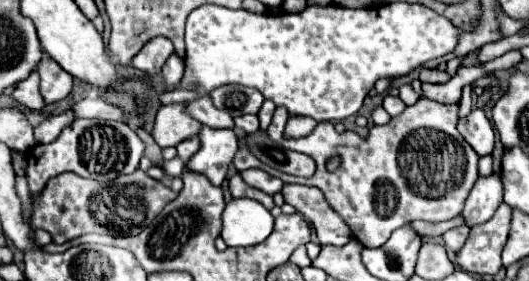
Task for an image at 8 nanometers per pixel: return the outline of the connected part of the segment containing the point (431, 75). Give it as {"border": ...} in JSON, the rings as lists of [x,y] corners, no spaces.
{"border":[[[421,70],[419,72],[419,80],[421,82],[435,82],[435,84],[441,84],[441,82],[447,82],[449,76],[447,72],[439,72],[439,70]]]}

